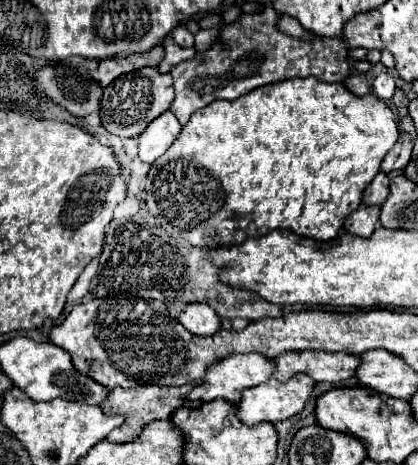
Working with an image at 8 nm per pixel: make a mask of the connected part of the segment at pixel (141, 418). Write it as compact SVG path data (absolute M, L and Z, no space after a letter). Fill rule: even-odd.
M145 384L145 386L137 386L137 388L129 388L129 390L123 390L123 388L111 390L109 396L107 396L107 400L105 400L105 404L101 404L101 410L105 414L121 414L121 416L125 416L125 424L119 426L119 428L115 428L107 436L107 440L117 442L117 444L133 442L149 422L169 420L177 408L181 408L181 406L189 408L187 392L189 392L187 384L185 386L155 386L155 384Z

